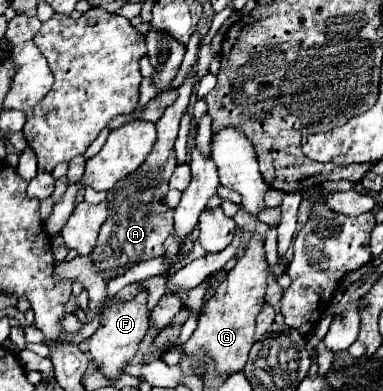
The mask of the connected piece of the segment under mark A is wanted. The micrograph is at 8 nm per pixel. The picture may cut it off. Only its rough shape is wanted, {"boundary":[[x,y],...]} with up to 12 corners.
{"boundary":[[194,70],[156,122],[146,162],[110,194],[92,260],[106,280],[162,256],[174,142]]}

